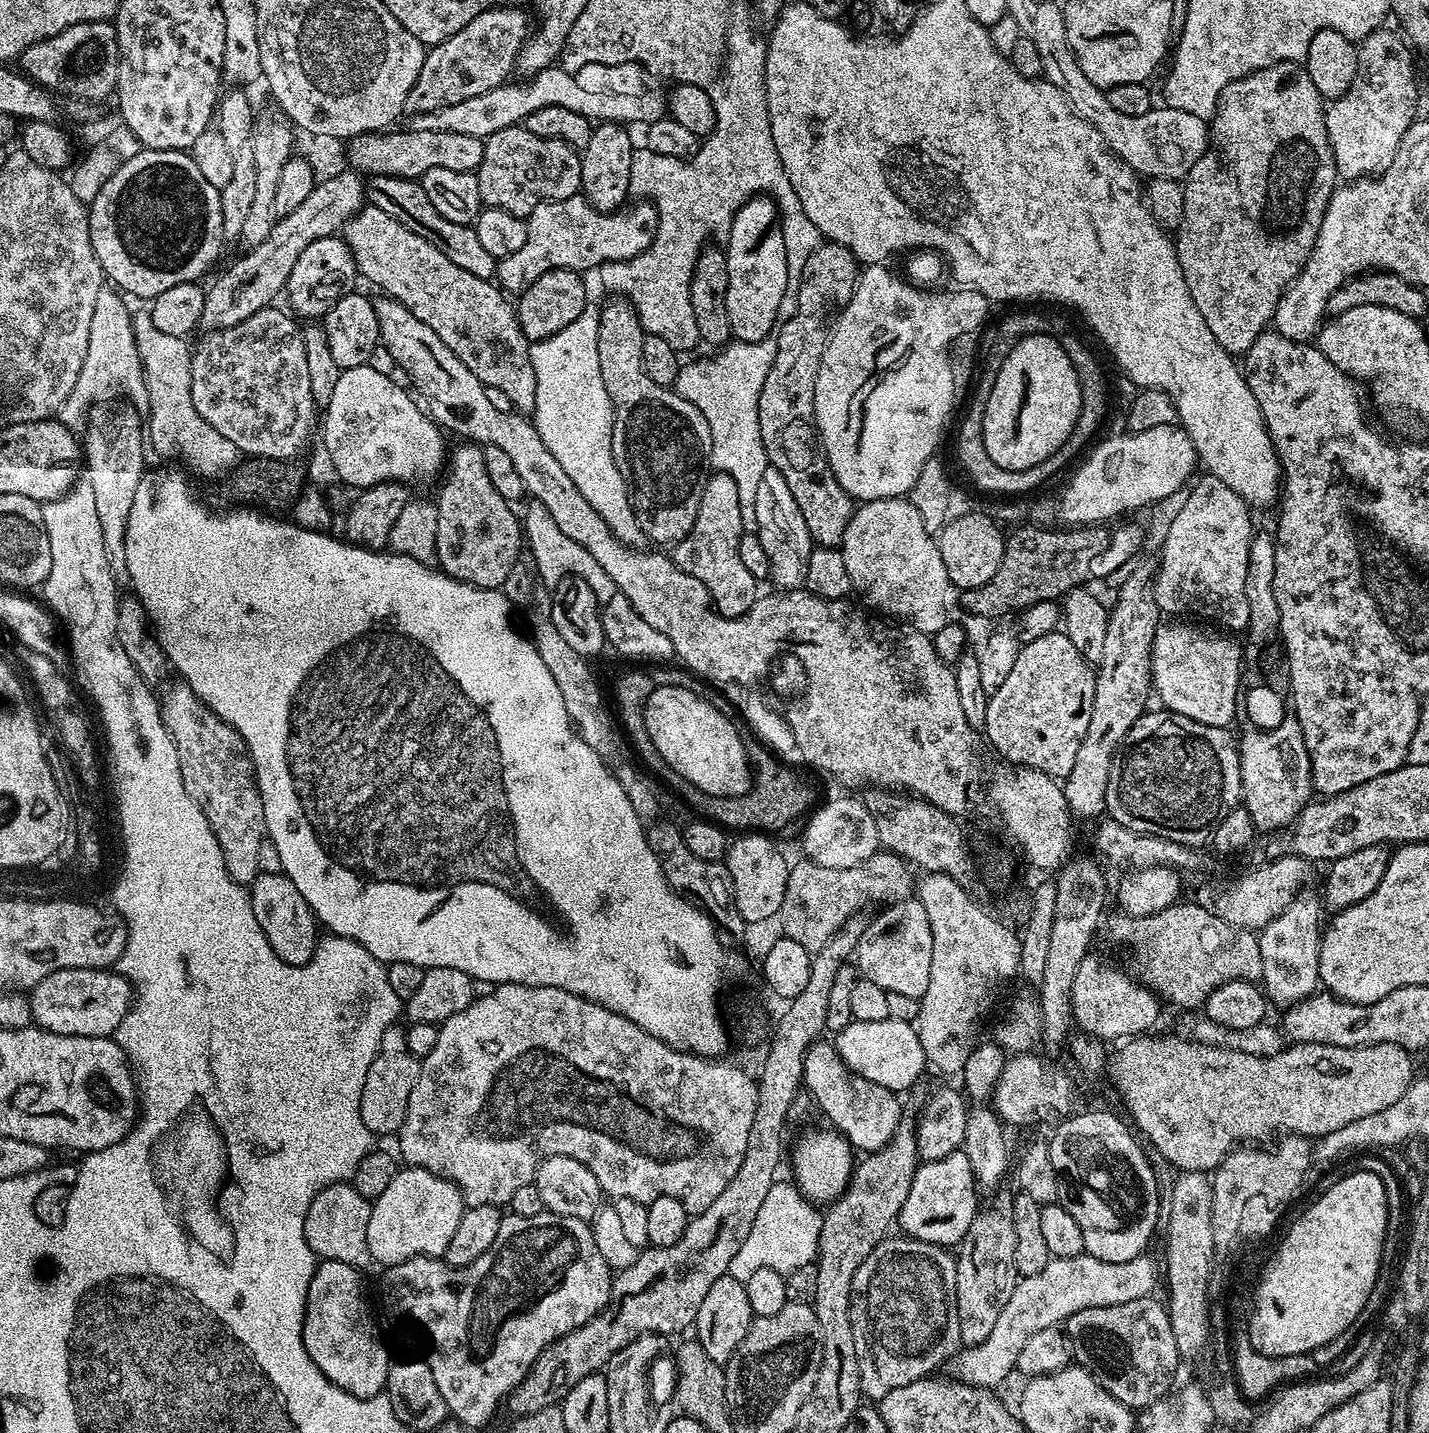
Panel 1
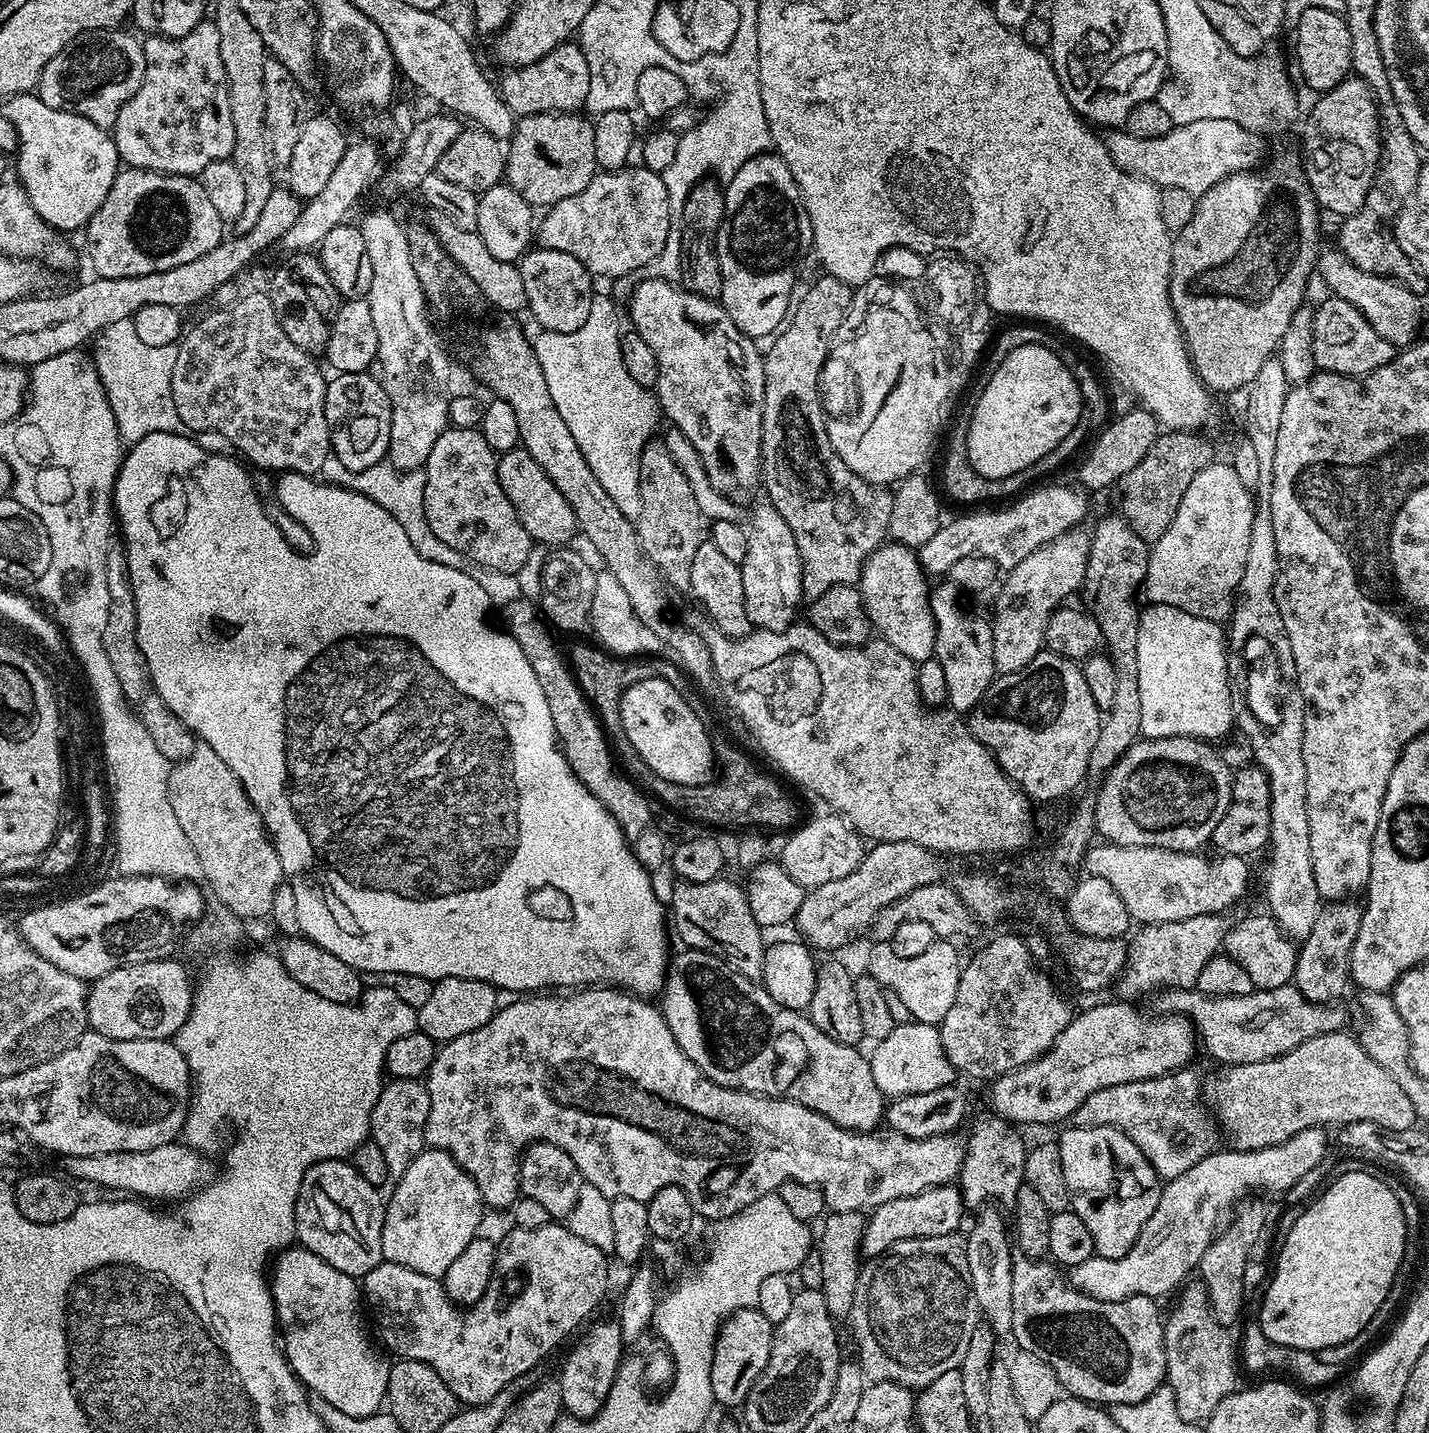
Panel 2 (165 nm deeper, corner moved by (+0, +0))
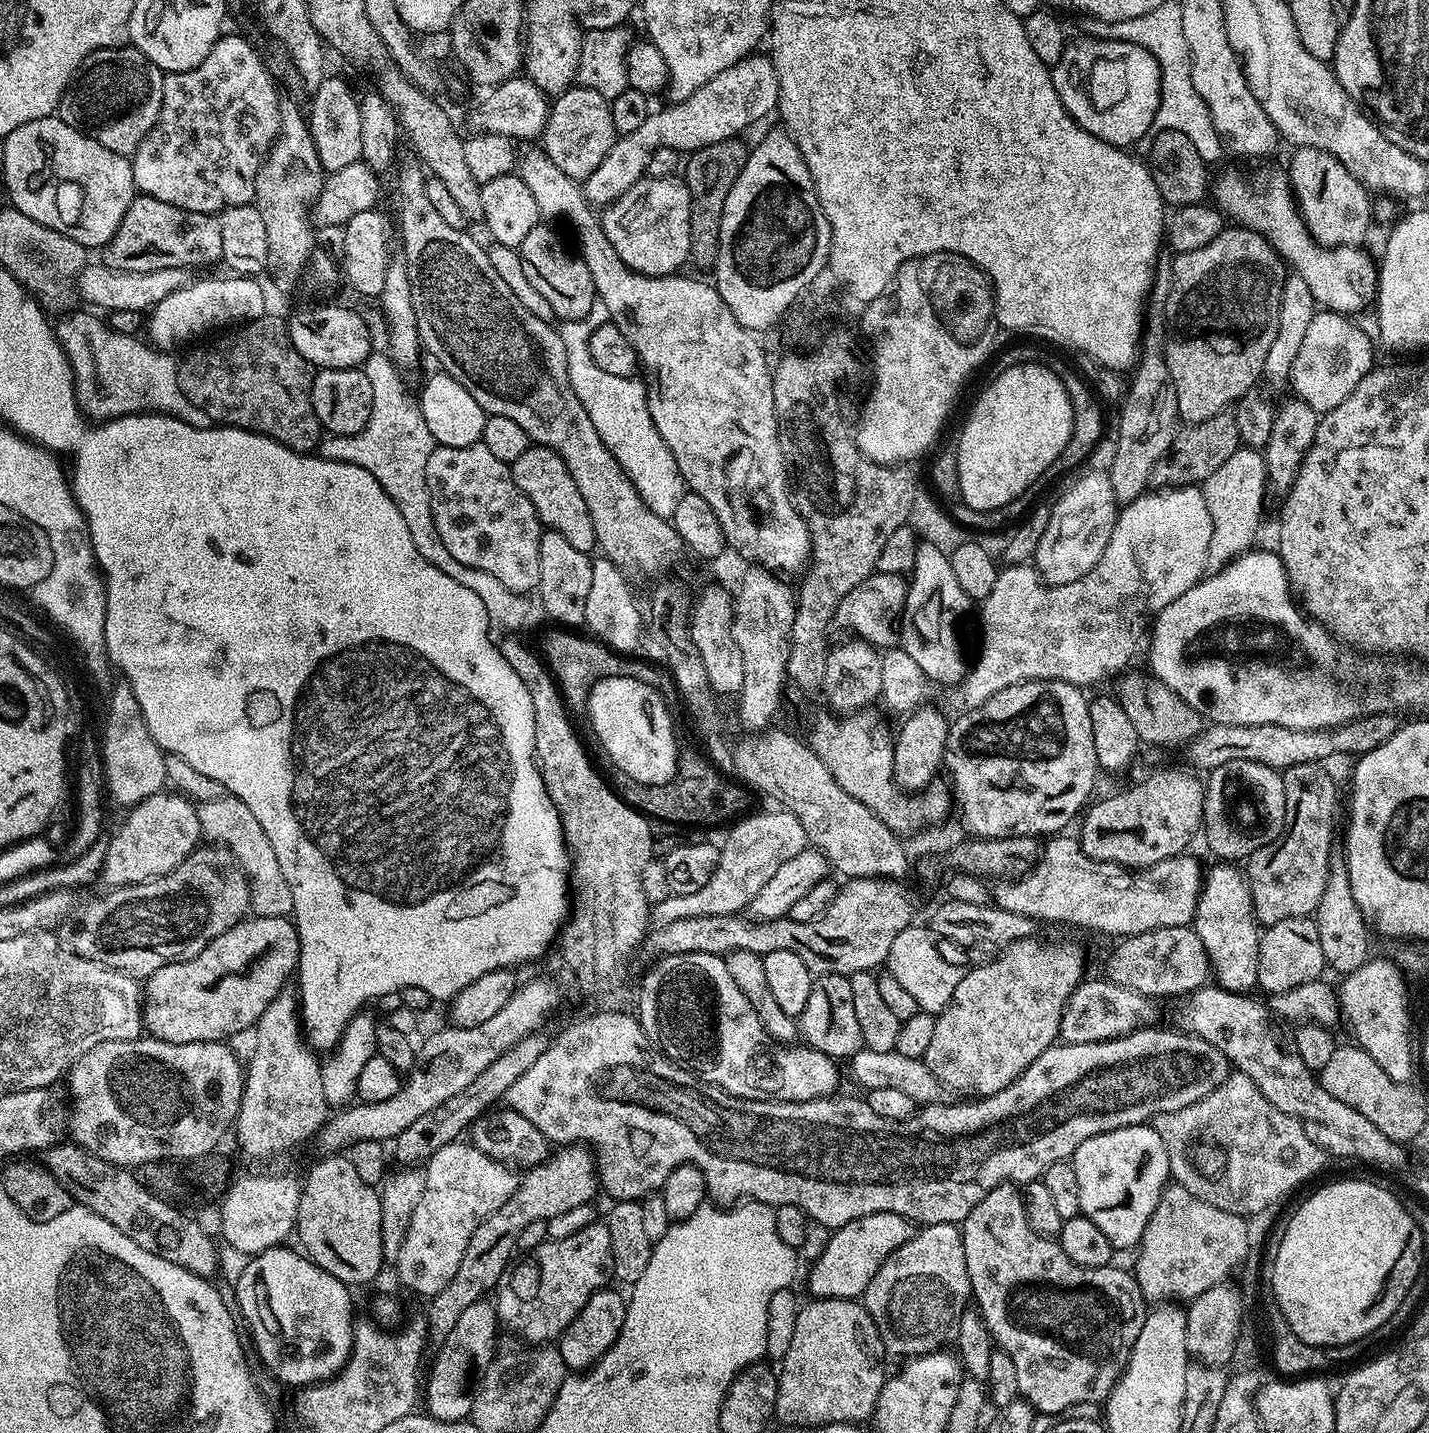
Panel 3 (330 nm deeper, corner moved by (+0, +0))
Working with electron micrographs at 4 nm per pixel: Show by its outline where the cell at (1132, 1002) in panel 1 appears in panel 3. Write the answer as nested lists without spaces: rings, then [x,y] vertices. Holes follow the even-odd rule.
[[[1302,762],[1283,769],[1286,822],[1282,834],[1246,861],[1252,915],[1261,925],[1282,922],[1286,918],[1311,917],[1326,890],[1328,871],[1334,859],[1332,831],[1336,828],[1336,784],[1324,767],[1320,762]]]

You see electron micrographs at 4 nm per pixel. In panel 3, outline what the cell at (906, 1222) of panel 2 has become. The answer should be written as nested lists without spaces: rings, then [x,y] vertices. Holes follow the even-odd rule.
[[[883,1212],[866,1214],[866,1218],[846,1222],[846,1226],[835,1229],[822,1250],[822,1258],[811,1261],[808,1272],[808,1288],[818,1300],[856,1300],[863,1297],[870,1278],[878,1274],[882,1262],[890,1258],[898,1246],[902,1246],[914,1234],[913,1221],[904,1216]]]

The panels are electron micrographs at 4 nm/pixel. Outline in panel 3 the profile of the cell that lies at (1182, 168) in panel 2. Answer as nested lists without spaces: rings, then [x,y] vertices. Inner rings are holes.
[[[1287,171],[1272,172],[1257,184],[1251,184],[1240,172],[1224,172],[1217,180],[1215,177],[1214,196],[1215,192],[1215,207],[1239,227],[1251,228],[1264,236],[1283,263],[1300,276],[1306,286],[1310,286],[1310,293],[1321,309],[1341,314],[1360,314],[1375,301],[1377,261],[1360,246],[1326,248],[1323,244],[1317,244],[1300,217]]]

